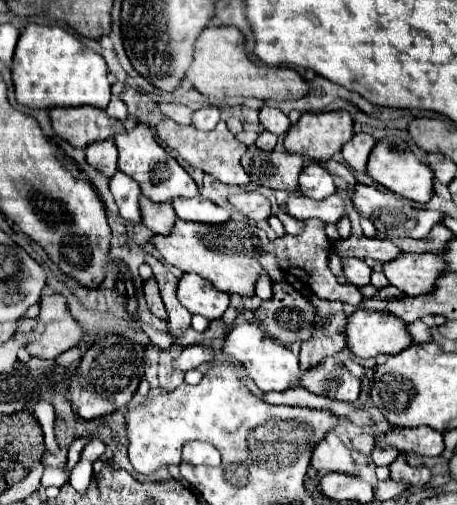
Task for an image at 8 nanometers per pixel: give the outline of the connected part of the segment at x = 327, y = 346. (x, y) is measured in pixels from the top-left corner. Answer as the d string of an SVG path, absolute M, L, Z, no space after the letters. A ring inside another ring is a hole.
M316 296L310 302L318 310L318 320L314 322L314 332L308 342L302 342L300 350L300 370L308 372L320 364L320 360L338 354L346 346L346 322L342 302L328 302Z

